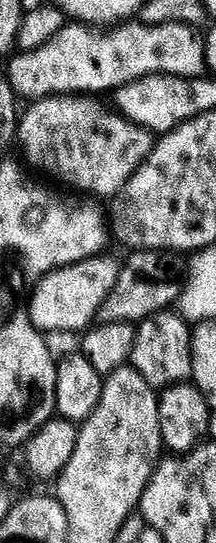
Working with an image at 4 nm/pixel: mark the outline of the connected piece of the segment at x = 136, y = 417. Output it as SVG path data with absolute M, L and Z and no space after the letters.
M130 363L104 377L98 406L81 422L70 460L62 469L78 485L74 493L66 493L66 505L74 505L74 517L82 513L82 521L86 521L90 513L98 513L94 505L118 505L118 509L106 509L106 521L118 521L122 505L130 497L142 496L148 480L147 470L142 470L146 465L146 448L160 429L159 394L154 389Z

